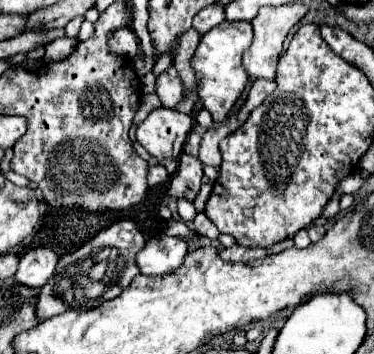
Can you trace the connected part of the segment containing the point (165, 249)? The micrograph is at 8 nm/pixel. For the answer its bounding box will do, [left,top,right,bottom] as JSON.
[136,235,188,275]

